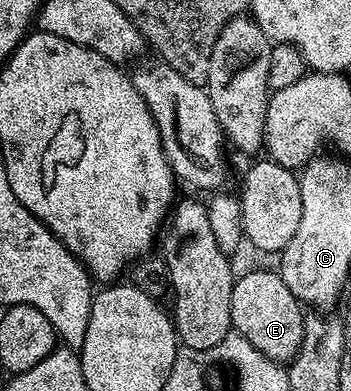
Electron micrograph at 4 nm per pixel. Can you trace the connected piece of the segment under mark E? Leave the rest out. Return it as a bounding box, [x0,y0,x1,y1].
[230,270,305,365]

